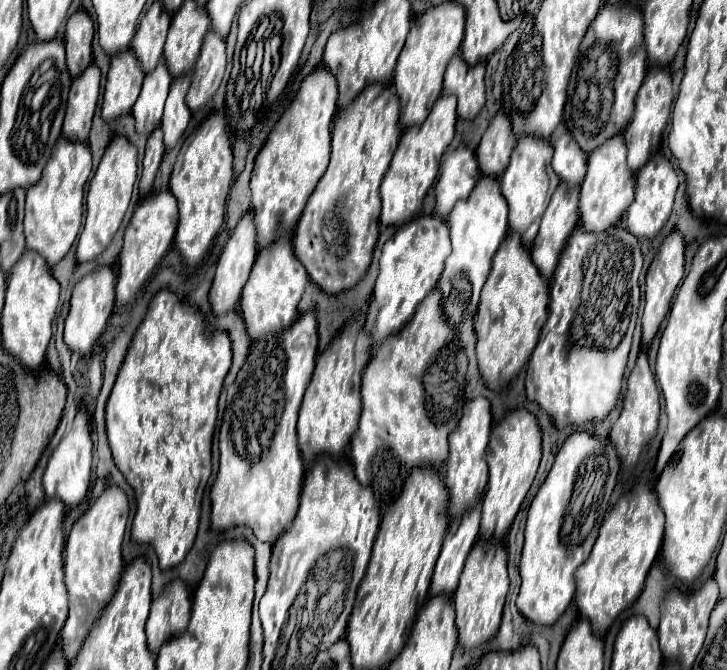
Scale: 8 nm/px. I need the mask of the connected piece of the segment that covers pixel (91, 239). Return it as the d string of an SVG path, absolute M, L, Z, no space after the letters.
M115 136L111 144L107 146L103 160L89 184L89 194L87 194L87 218L85 226L79 234L75 258L77 262L91 262L95 260L105 248L109 246L111 238L119 230L123 216L127 212L131 194L133 194L133 184L137 178L137 148L123 136Z

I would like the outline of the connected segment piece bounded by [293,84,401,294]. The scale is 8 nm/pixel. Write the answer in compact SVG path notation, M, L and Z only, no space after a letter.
M371 84L367 86L355 100L353 104L341 112L335 118L333 134L331 134L331 162L317 184L315 192L311 194L303 216L297 224L295 236L293 236L293 248L295 256L307 266L307 272L311 280L321 286L327 294L339 294L343 290L353 288L359 280L365 278L371 258L373 258L373 248L379 236L379 214L381 214L381 196L379 196L379 186L383 182L383 176L389 168L389 162L393 158L393 152L399 144L401 128L399 128L399 98L395 90L387 84Z

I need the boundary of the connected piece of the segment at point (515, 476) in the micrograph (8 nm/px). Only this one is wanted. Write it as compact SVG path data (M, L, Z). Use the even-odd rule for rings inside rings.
M513 410L493 428L491 442L487 448L489 484L483 498L483 518L479 530L479 536L483 540L501 542L507 536L521 508L521 502L535 480L539 460L541 460L541 430L537 418L527 410Z

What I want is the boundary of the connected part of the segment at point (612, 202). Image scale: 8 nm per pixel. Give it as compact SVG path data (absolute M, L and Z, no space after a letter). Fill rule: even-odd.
M617 134L615 138L607 140L603 146L599 146L595 152L589 154L587 176L581 184L581 200L579 200L583 230L603 232L603 230L611 228L615 222L621 220L623 212L633 202L635 180L633 180L633 174L627 168L625 160L627 160L627 146L623 140L623 134Z

